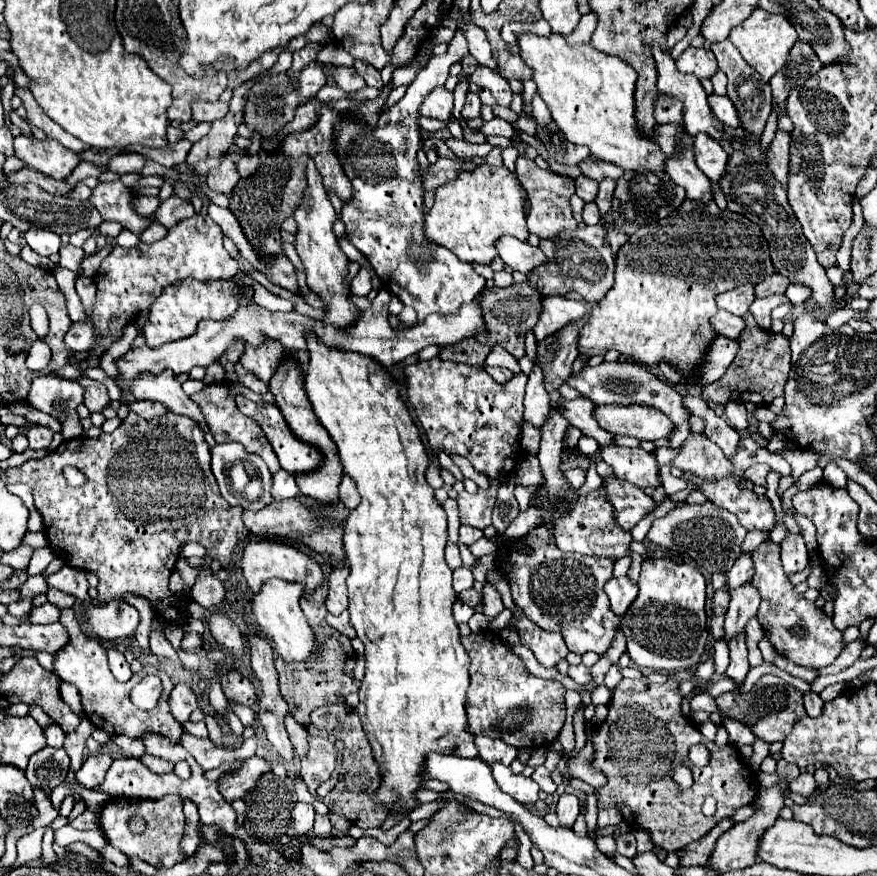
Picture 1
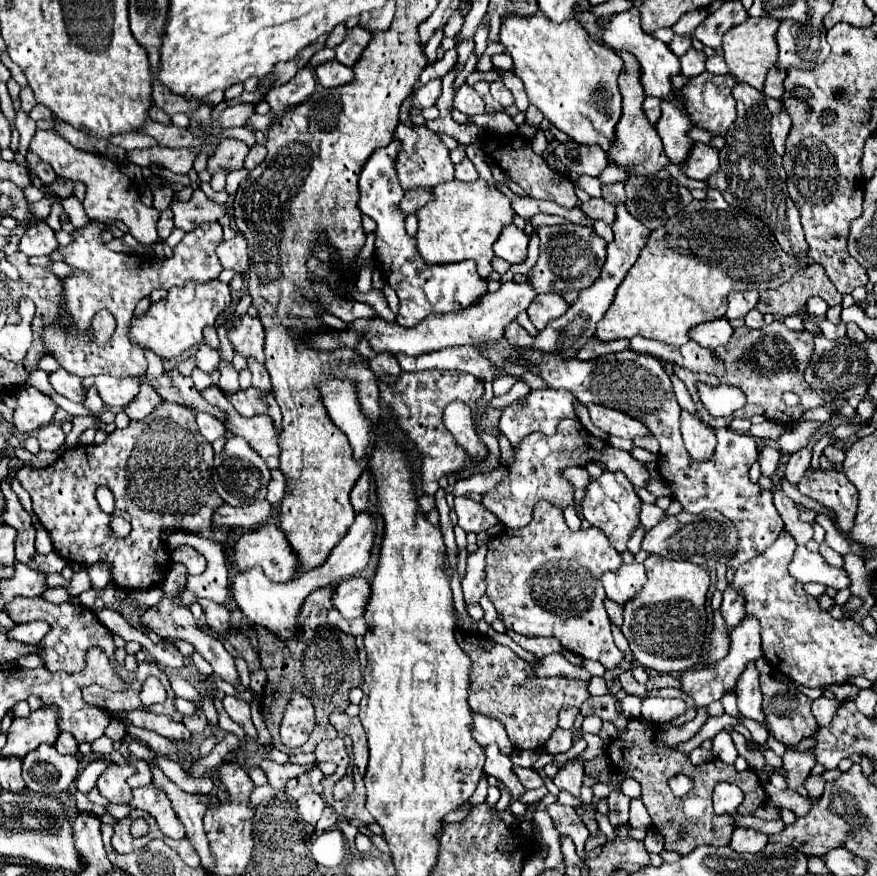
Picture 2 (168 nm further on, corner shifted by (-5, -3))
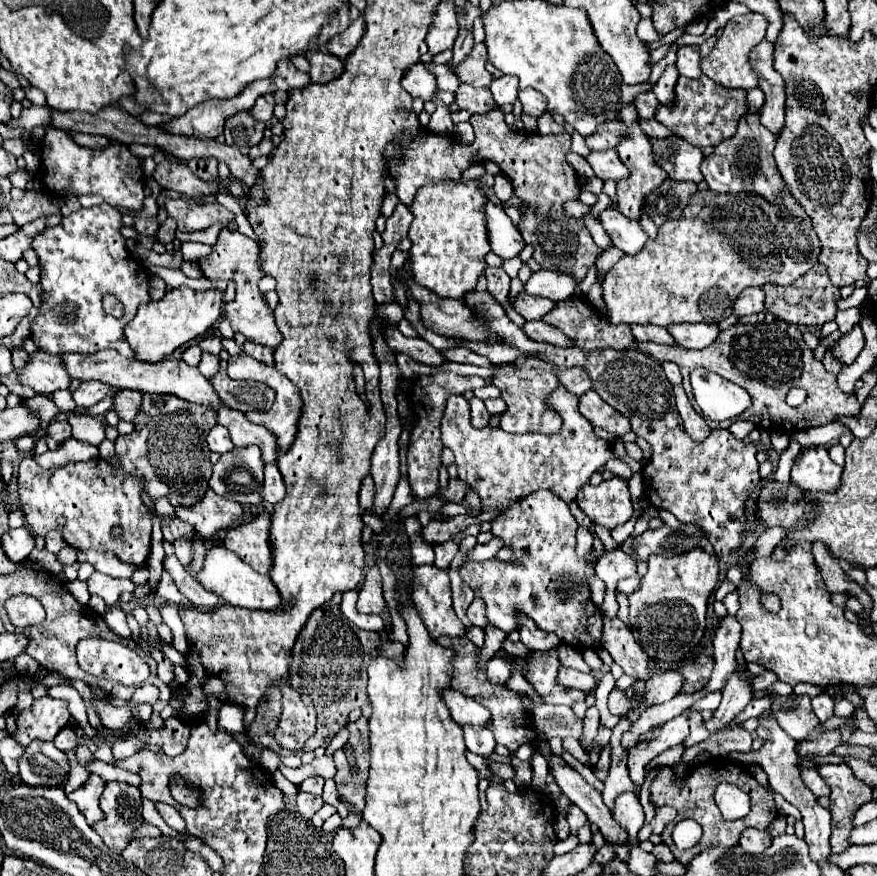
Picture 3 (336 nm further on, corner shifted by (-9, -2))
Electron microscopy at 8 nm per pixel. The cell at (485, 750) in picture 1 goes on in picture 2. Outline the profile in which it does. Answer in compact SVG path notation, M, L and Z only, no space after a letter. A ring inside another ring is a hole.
M474 714L474 740L486 748L490 744L496 744L502 754L510 756L514 746L510 746L510 740L506 738L506 730L498 720L490 720L486 716Z

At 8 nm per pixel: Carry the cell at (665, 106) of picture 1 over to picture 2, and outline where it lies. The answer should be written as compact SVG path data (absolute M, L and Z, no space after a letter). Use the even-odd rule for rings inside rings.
M646 98L644 100L644 112L646 112L646 118L652 122L652 124L656 124L658 122L658 118L660 118L660 114L662 114L662 110L660 110L660 98Z

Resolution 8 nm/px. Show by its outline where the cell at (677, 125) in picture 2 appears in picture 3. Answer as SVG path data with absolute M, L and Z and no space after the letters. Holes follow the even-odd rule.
M668 65L662 73L662 77L654 83L652 93L658 97L660 103L670 103L674 99L674 81L678 79L676 65Z

